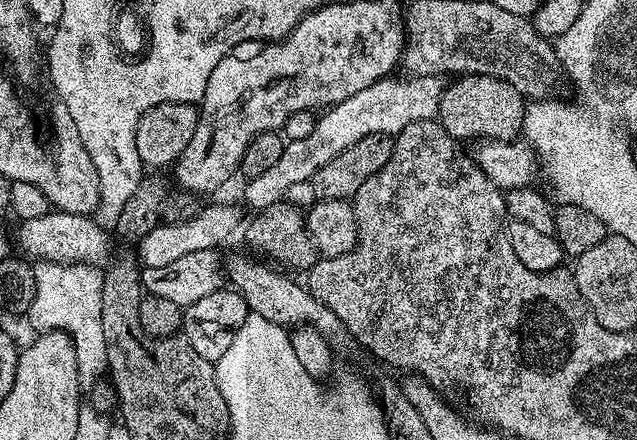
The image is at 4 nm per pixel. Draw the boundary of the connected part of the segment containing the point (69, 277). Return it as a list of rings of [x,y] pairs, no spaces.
[[[42,261],[35,266],[34,303],[28,308],[26,320],[40,333],[67,333],[74,343],[81,386],[92,385],[108,368],[106,339],[102,335],[103,272],[88,263]]]

